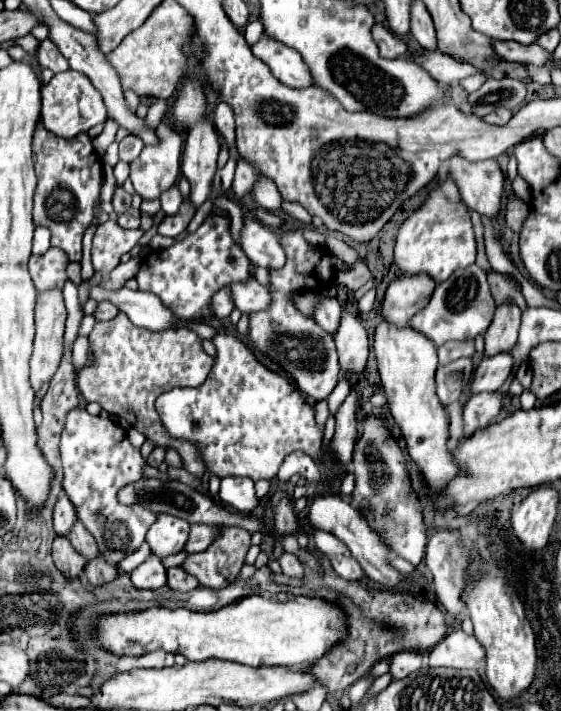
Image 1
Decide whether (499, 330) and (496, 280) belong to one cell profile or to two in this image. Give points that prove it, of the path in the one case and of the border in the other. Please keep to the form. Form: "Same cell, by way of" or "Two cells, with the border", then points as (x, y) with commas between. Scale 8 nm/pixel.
Two cells, with the border (497, 304), (502, 304), (504, 301), (511, 301), (514, 302), (516, 305), (519, 305), (520, 309), (522, 310)

